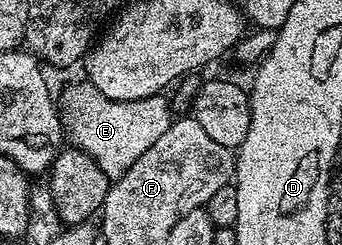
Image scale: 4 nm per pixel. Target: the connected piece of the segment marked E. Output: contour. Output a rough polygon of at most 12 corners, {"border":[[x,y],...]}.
{"border":[[65,89],[63,134],[115,181],[174,122],[163,94]]}

